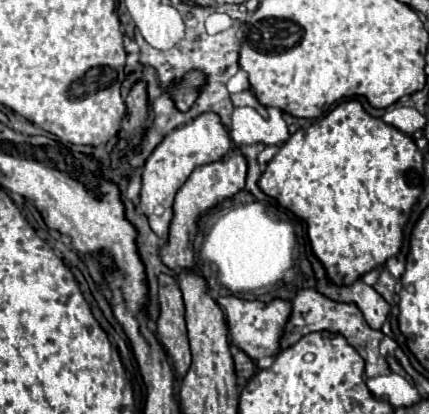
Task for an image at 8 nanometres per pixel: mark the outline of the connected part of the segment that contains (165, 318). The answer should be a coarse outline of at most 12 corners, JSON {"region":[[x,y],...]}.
{"region":[[162,273],[158,337],[180,377],[190,367],[182,293]]}

